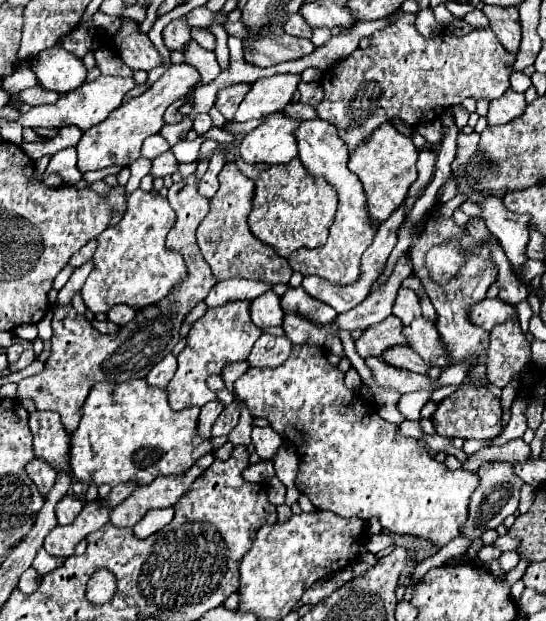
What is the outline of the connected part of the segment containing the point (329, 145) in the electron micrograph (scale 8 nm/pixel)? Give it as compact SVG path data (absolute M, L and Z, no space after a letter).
M321 118L305 120L305 122L301 122L295 136L297 136L297 144L299 144L301 162L305 164L309 174L321 176L329 184L333 184L333 188L339 194L339 208L337 208L335 222L329 226L327 244L321 248L313 248L313 250L301 248L301 250L293 252L289 256L289 266L295 272L301 272L303 276L317 274L317 276L329 280L333 286L353 284L361 276L361 256L371 246L371 242L377 234L375 232L377 226L373 226L373 222L369 220L369 214L367 214L365 190L363 190L359 178L347 168L349 150L345 146L345 142L341 142L337 128L333 124L329 124Z

